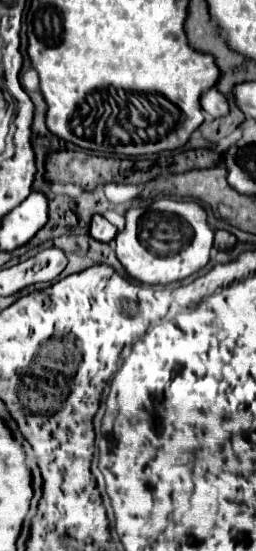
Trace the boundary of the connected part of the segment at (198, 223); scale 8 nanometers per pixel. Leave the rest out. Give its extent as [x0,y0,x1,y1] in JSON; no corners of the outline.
[114,199,214,285]

